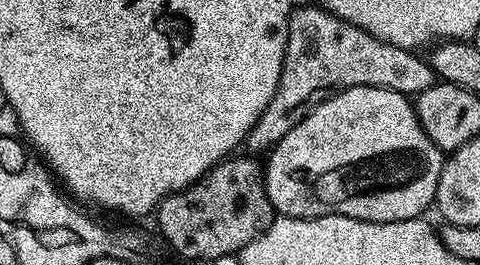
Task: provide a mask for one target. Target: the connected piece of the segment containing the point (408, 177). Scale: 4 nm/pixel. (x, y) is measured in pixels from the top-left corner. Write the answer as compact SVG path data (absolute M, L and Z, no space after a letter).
M356 86L340 90L338 94L331 95L327 101L320 102L302 122L295 124L295 128L291 128L291 132L287 132L287 136L283 136L271 147L263 162L265 191L271 200L274 211L287 218L318 218L328 214L342 214L364 222L402 222L422 217L426 213L424 210L428 206L430 209L434 205L439 188L439 176L445 159L446 155L433 143L431 136L422 126L421 118L417 114L417 107L411 101L410 95L400 94L391 88Z

